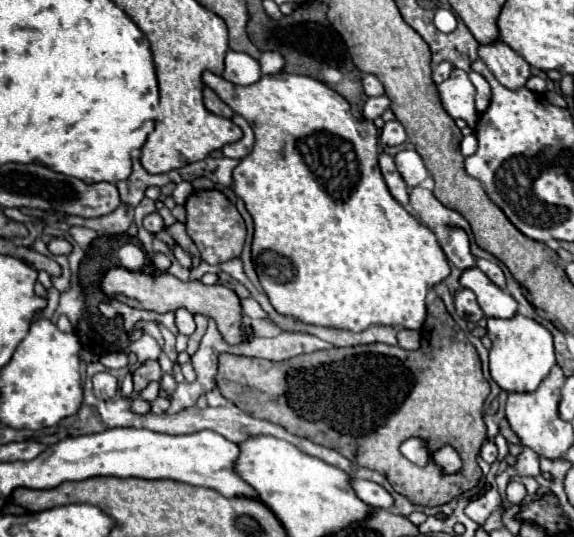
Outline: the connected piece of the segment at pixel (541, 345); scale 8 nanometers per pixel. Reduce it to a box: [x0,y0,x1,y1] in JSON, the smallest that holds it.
[488,312,554,392]

